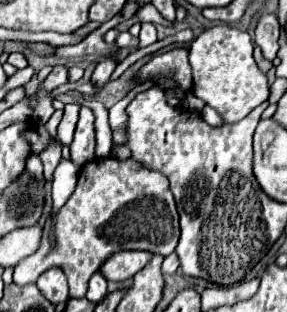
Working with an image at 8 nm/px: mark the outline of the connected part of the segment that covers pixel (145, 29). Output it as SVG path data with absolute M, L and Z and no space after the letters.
M142 23L142 31L140 31L140 43L138 43L138 49L142 47L148 47L156 41L156 27L152 23Z

